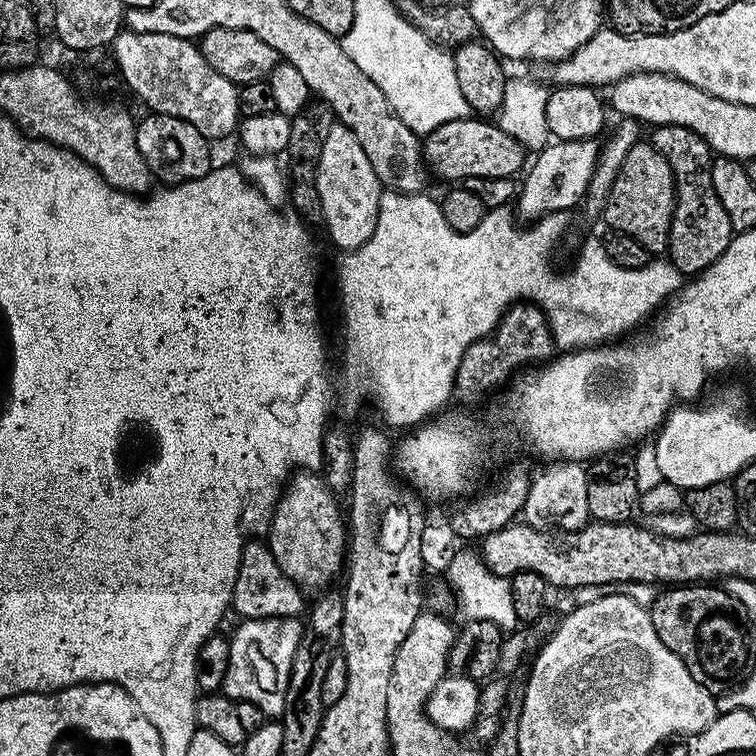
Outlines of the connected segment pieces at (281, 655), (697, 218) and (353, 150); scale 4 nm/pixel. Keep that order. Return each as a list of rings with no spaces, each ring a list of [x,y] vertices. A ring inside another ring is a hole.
[[[275,616],[265,620],[245,619],[244,624],[230,636],[230,666],[226,666],[223,695],[237,702],[246,701],[258,706],[265,717],[279,718],[286,707],[286,690],[290,682],[290,666],[302,624],[294,616]]]
[[[657,124],[651,129],[651,132],[650,143],[662,153],[666,162],[670,162],[670,170],[674,174],[676,183],[676,201],[670,222],[666,259],[669,264],[673,264],[678,269],[681,277],[691,278],[707,270],[726,250],[726,246],[730,246],[734,235],[726,209],[722,207],[722,202],[718,202],[718,194],[714,194],[714,182],[710,182],[710,166],[714,153],[701,136],[694,134],[694,130],[690,130],[686,126]]]
[[[336,122],[327,135],[321,158],[316,164],[316,186],[325,212],[323,227],[328,230],[329,238],[344,248],[340,250],[362,247],[370,234],[374,234],[374,226],[378,222],[382,185],[378,174],[374,174],[374,166],[370,166],[370,158],[366,158],[362,150],[362,142],[350,134],[345,124]]]

